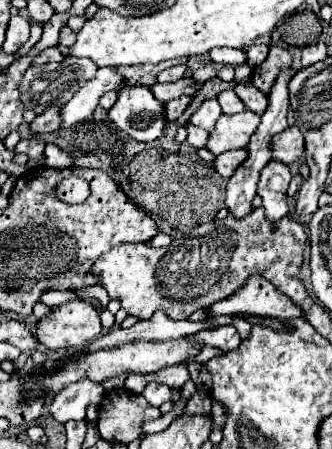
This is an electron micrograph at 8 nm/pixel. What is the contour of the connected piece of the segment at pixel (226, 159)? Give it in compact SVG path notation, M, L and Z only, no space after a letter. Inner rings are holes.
M244 149L226 151L226 153L222 153L222 155L216 155L216 157L214 157L212 167L214 167L222 177L226 177L226 179L228 179L228 177L236 171L236 167L244 161L244 157L246 157L246 151L244 151Z

